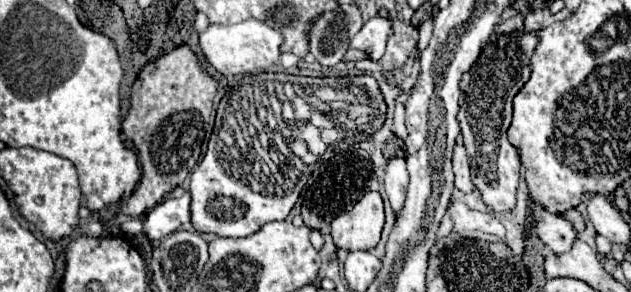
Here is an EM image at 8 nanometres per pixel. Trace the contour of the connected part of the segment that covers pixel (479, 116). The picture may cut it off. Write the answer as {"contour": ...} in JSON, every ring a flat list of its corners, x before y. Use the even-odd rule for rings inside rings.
{"contour":[[511,32,503,34,495,44,489,42,471,68,471,84,465,90,467,100,457,116,467,156,471,158,471,180,481,192,485,206,497,214,515,208,521,160,517,148,507,140,507,128,511,124,511,100,531,74,531,52,535,44,537,36,531,32]]}

